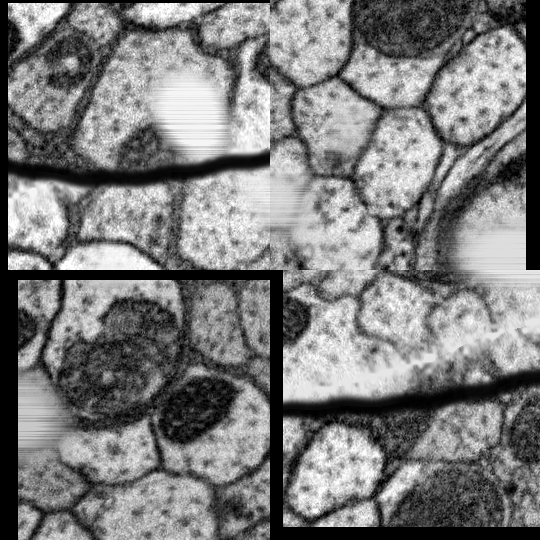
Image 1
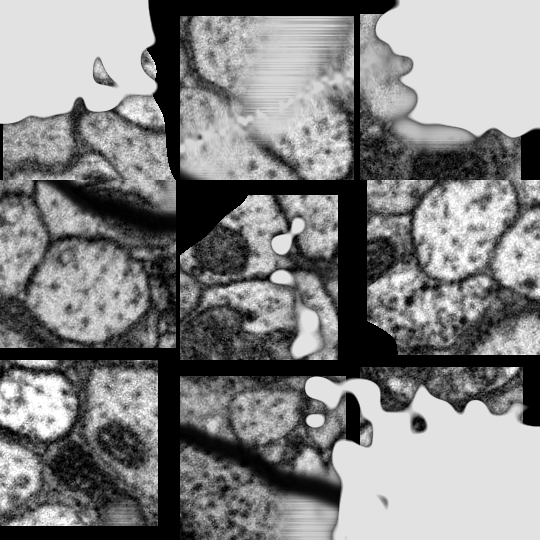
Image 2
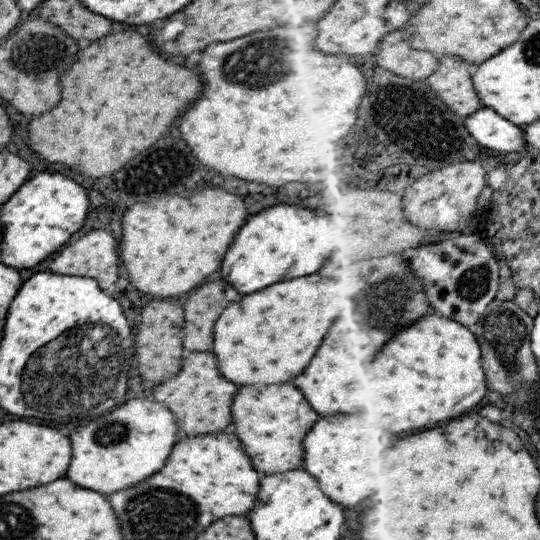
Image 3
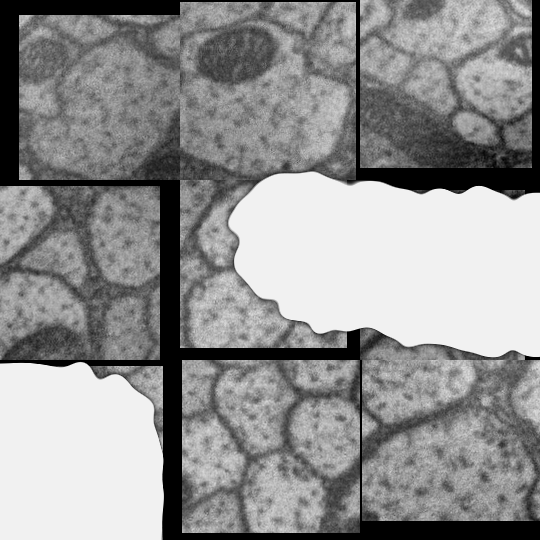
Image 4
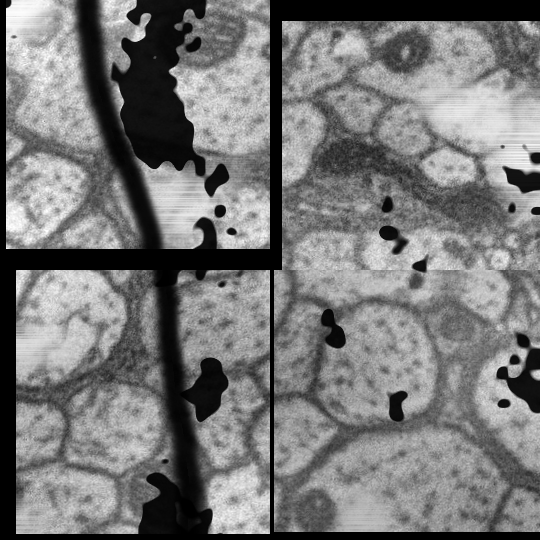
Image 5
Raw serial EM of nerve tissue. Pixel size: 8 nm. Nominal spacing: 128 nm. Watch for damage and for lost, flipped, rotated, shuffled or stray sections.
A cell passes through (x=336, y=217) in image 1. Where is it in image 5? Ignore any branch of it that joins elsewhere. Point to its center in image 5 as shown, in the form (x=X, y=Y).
(x=249, y=510)

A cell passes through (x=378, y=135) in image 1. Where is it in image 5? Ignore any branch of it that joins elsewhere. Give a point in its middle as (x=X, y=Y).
(x=286, y=435)

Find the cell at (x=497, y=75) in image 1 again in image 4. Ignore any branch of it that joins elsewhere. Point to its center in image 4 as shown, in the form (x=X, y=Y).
(x=419, y=361)

